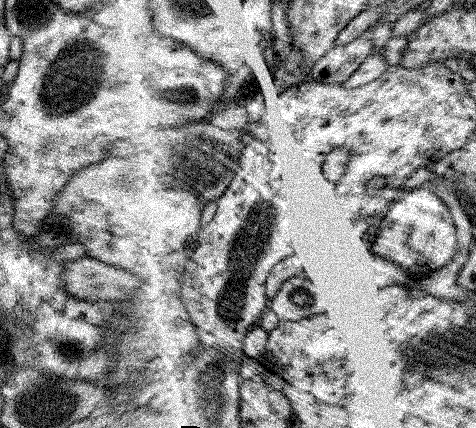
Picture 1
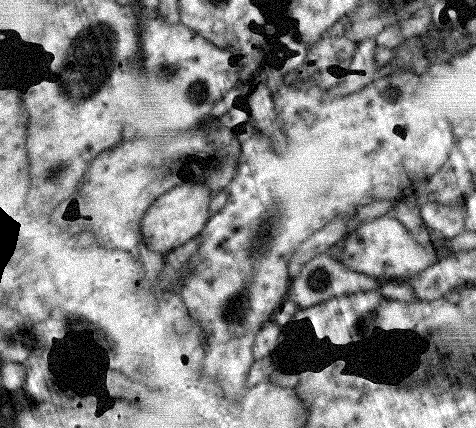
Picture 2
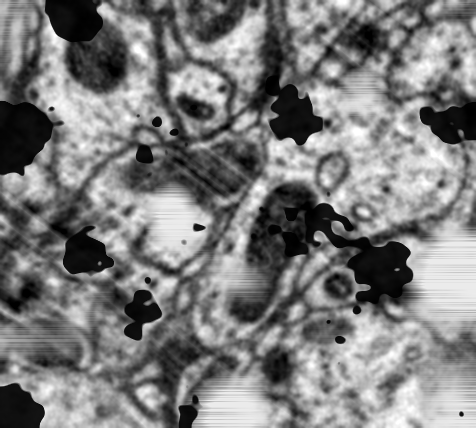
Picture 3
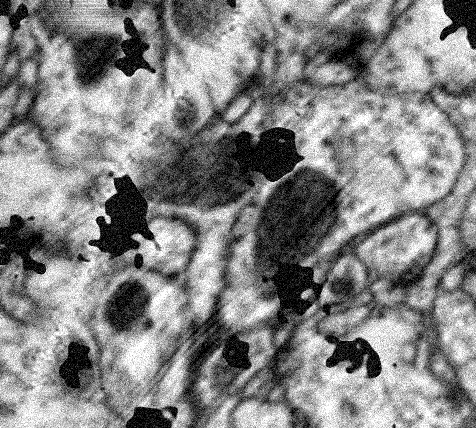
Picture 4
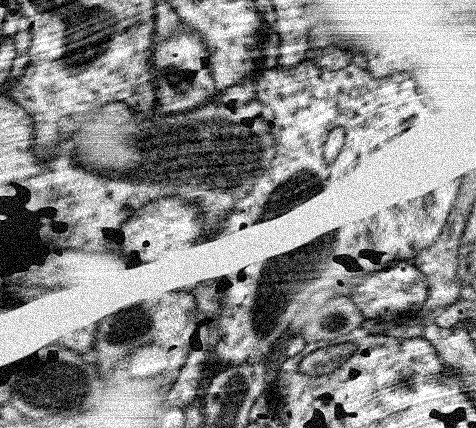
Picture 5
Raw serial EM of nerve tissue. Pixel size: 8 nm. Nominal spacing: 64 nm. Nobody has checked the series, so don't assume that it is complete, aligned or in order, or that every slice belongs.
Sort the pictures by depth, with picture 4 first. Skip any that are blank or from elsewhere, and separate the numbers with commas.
4, 5, 3, 1, 2

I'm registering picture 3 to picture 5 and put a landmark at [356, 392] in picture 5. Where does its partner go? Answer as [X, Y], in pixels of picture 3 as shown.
[354, 371]

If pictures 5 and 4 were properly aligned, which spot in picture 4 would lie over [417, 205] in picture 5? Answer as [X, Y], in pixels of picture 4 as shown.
[426, 171]

